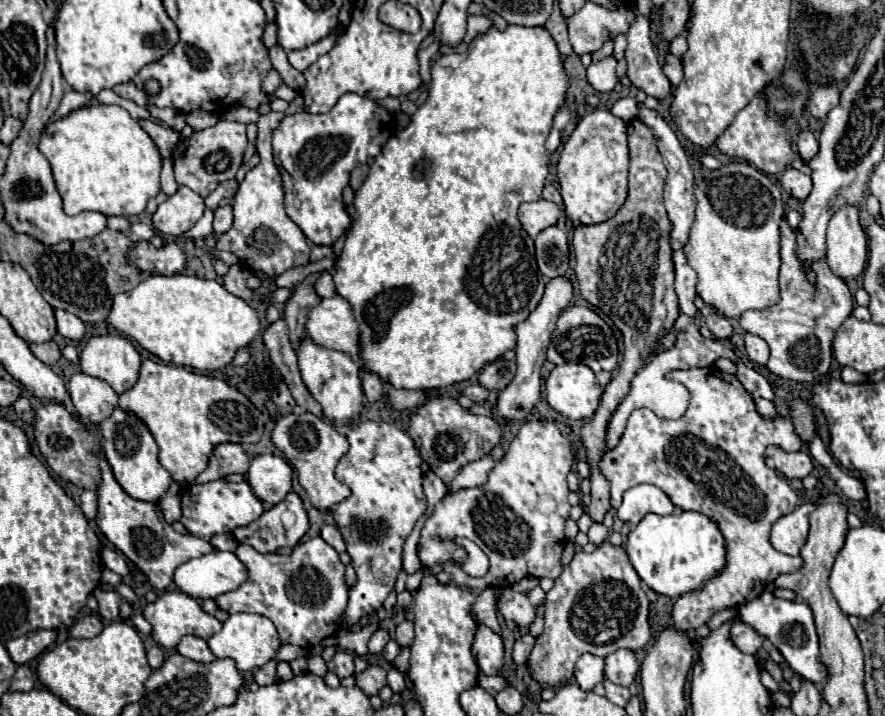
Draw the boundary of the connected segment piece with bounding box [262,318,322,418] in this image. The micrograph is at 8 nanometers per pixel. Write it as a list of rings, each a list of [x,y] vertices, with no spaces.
[[[280,318],[276,322],[272,322],[264,332],[262,332],[264,344],[268,348],[270,360],[274,362],[274,366],[280,370],[280,374],[284,376],[294,400],[298,406],[302,406],[306,412],[312,412],[316,416],[322,418],[322,408],[320,404],[310,396],[310,392],[306,390],[300,372],[298,372],[298,362],[296,362],[296,352],[290,346],[288,340],[288,328],[286,322]]]

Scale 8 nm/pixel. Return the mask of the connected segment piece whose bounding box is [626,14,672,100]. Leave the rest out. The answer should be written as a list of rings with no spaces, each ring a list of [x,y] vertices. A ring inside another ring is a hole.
[[[638,14],[626,38],[626,76],[630,78],[632,86],[656,100],[666,100],[672,92],[672,86],[664,76],[656,48],[650,40],[650,20]]]

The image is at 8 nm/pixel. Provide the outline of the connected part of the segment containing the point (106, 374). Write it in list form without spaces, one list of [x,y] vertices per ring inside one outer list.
[[[120,334],[92,336],[80,354],[82,372],[108,382],[116,394],[130,390],[138,380],[140,354]]]

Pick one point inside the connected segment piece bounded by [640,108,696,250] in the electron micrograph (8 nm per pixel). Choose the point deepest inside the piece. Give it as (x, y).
(679, 198)

